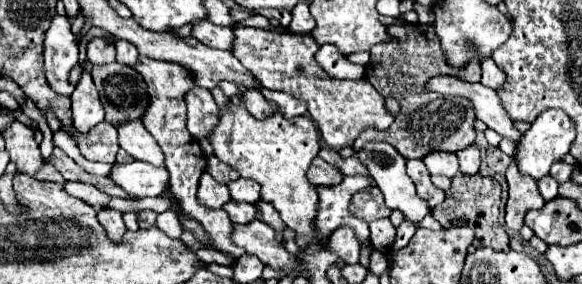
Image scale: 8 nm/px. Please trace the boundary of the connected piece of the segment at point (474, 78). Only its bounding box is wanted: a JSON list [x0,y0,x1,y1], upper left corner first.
[452,62,480,82]

